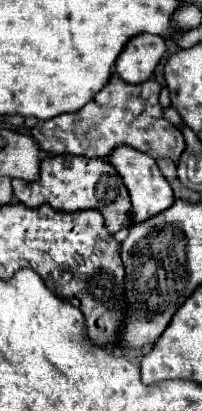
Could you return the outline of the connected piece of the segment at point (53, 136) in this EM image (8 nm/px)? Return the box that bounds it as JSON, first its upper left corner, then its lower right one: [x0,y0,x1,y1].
[32,74,186,160]

